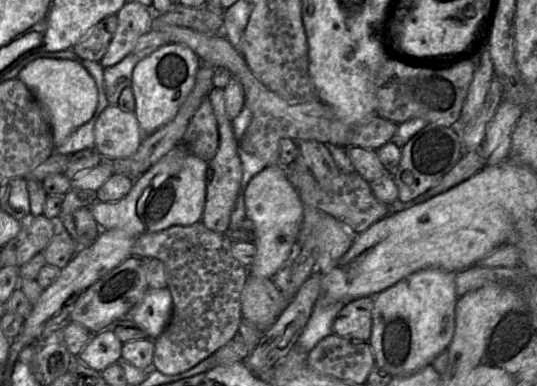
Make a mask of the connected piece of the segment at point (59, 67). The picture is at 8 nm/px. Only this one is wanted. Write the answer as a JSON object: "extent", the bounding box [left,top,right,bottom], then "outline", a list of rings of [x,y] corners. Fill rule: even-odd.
{"extent":[17,58,109,148],"outline":[[[40,58],[26,65],[17,77],[33,93],[43,111],[53,134],[54,148],[60,147],[70,135],[79,127],[87,123],[98,107],[99,94],[105,105],[109,105],[104,91],[104,78],[98,85],[94,77],[90,75],[87,67],[78,61],[69,59]]]}

